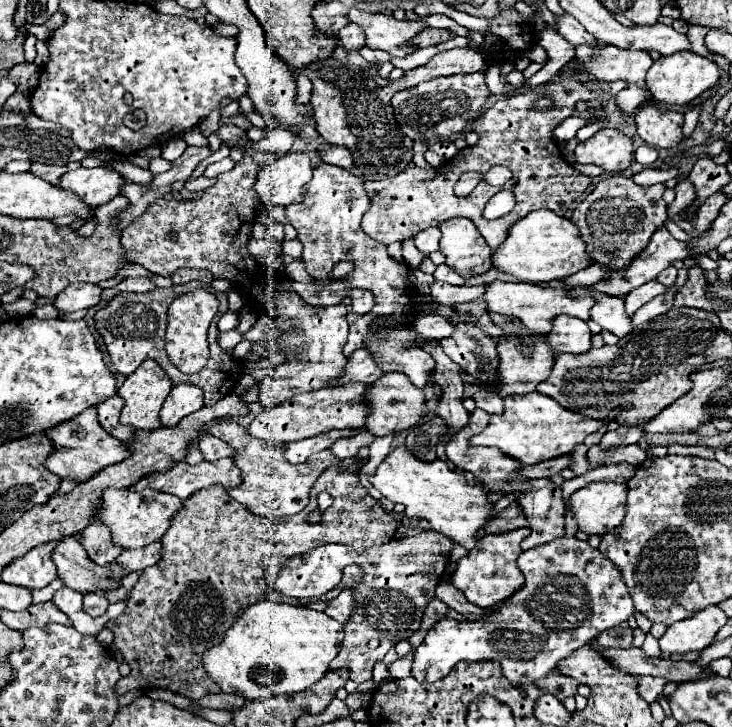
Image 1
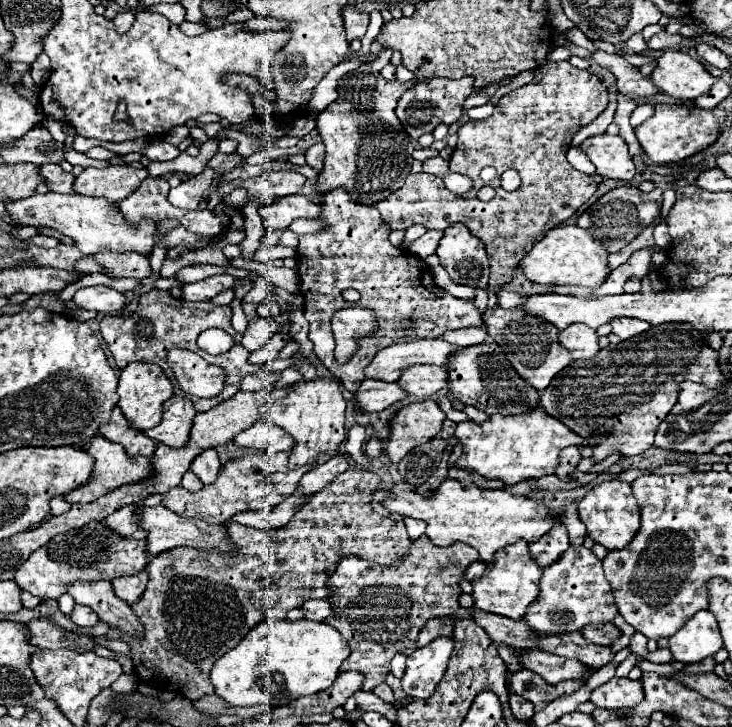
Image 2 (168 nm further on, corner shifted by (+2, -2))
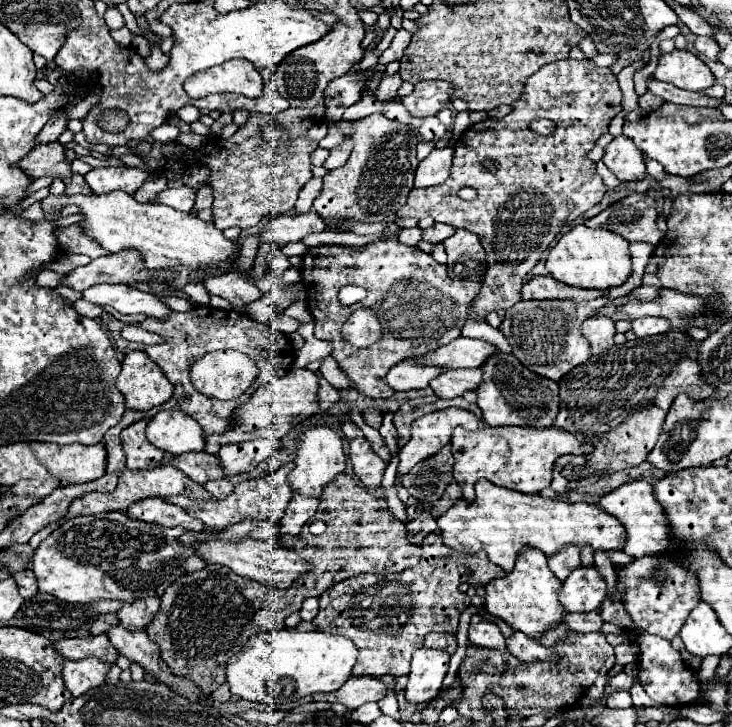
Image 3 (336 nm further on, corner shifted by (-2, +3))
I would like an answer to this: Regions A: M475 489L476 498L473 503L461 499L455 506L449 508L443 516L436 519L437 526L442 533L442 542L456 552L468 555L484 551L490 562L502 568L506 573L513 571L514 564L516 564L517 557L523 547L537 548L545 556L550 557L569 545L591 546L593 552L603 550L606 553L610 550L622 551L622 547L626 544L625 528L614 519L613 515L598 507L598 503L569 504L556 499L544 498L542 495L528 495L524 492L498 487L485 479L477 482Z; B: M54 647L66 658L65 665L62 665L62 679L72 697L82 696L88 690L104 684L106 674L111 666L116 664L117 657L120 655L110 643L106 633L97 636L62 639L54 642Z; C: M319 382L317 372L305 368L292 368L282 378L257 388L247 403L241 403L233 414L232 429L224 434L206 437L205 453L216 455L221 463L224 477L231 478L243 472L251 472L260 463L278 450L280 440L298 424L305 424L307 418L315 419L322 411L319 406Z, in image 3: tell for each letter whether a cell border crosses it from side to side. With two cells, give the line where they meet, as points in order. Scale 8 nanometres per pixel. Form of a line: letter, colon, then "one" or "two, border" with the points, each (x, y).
A: one
B: two, border (66, 660), (78, 660), (86, 656), (93, 656), (111, 665)
C: two, border (279, 441), (259, 437), (236, 443), (224, 443), (215, 452), (216, 454)

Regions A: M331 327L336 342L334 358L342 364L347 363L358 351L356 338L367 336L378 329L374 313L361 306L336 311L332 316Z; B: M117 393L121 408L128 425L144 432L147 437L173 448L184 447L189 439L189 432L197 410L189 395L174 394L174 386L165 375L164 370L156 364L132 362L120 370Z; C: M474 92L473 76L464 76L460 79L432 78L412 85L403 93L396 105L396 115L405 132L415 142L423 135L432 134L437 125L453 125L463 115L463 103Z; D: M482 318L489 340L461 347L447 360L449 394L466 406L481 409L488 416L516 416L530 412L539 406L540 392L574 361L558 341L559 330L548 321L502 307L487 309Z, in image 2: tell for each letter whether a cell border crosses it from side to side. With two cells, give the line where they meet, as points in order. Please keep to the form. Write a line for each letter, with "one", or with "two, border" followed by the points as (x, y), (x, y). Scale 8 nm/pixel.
A: one
B: two, border (173, 395), (162, 404), (159, 422), (144, 432)
C: one
D: two, border (489, 339), (501, 349), (512, 368), (539, 392)

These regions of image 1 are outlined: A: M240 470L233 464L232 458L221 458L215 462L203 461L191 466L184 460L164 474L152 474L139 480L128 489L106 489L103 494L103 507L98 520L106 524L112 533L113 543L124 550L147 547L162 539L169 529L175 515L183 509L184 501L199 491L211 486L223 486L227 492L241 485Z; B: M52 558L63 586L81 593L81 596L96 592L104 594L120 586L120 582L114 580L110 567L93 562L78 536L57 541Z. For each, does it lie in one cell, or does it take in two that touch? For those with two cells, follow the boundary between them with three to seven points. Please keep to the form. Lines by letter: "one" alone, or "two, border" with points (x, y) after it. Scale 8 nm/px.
A: two, border (130, 489), (137, 491), (143, 488), (161, 490), (164, 493), (178, 496), (183, 502)
B: one

